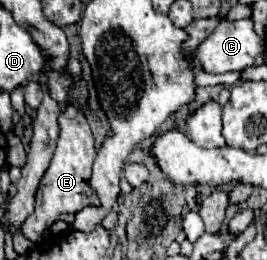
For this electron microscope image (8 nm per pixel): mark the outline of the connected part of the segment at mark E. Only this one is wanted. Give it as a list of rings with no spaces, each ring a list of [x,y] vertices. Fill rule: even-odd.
[[[72,105],[64,107],[58,123],[60,123],[58,147],[54,151],[54,157],[50,161],[50,167],[48,167],[46,175],[40,181],[40,187],[38,187],[38,193],[36,193],[34,213],[22,223],[22,233],[32,243],[36,243],[60,215],[78,213],[84,205],[98,203],[98,199],[94,199],[94,191],[90,191],[90,185],[88,185],[88,179],[90,179],[90,173],[92,173],[92,163],[94,163],[94,157],[96,157],[94,137],[92,137],[90,125],[88,125],[84,113],[80,113]]]

